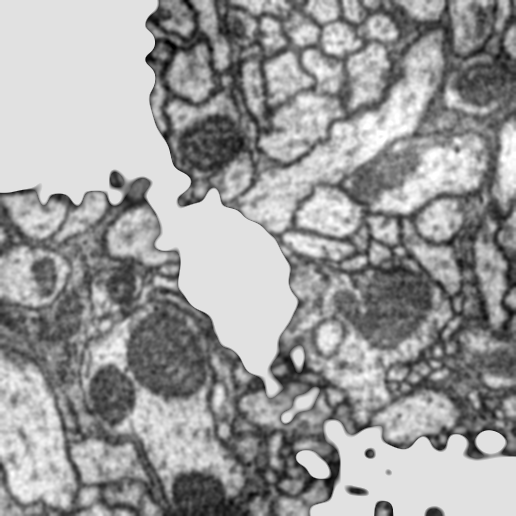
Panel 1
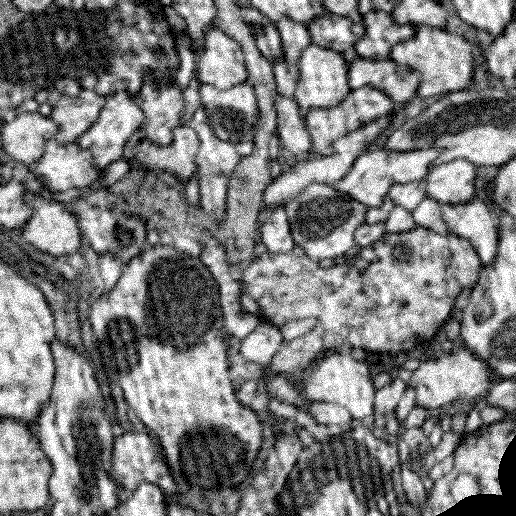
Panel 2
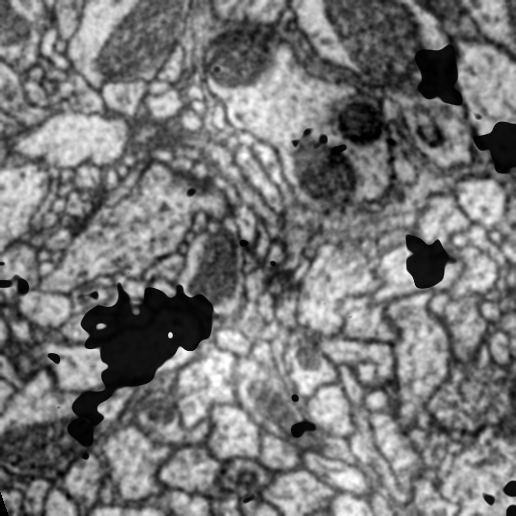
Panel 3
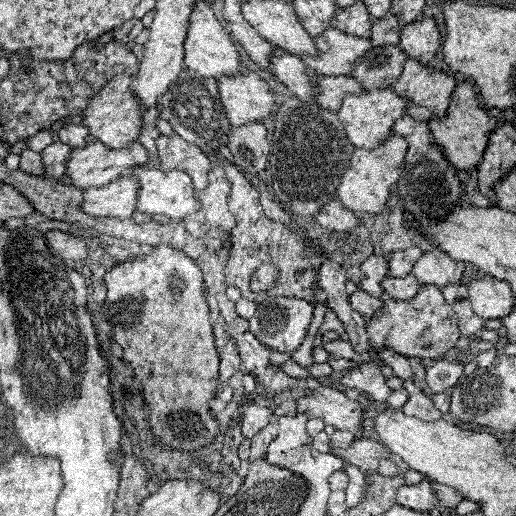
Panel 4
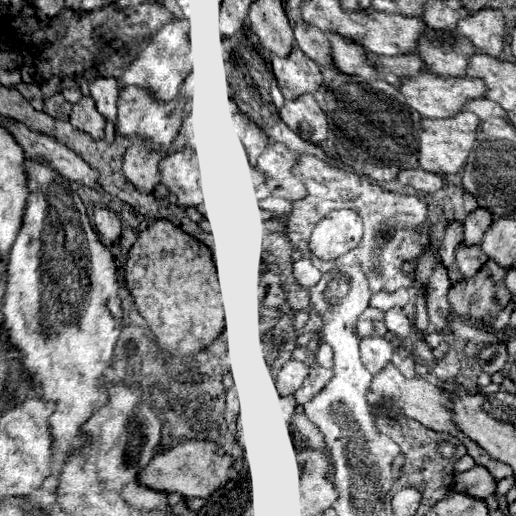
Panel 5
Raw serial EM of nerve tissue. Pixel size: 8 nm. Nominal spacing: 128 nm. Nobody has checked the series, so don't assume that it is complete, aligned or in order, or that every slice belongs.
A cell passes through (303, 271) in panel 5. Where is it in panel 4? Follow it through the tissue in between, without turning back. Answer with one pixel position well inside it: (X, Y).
(246, 310)

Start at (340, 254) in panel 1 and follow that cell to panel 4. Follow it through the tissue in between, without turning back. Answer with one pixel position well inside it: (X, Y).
(282, 324)

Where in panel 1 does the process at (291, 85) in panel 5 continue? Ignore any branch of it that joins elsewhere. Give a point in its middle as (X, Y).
(188, 76)

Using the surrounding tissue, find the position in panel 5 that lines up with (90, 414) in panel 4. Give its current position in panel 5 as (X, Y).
(88, 374)

